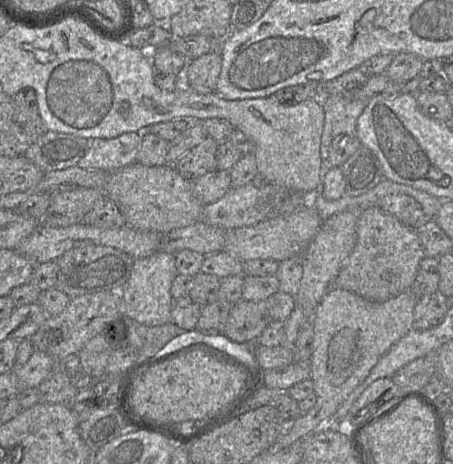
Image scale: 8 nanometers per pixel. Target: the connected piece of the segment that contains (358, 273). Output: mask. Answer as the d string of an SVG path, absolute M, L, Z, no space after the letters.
M379 206L370 207L359 214L356 244L341 267L334 286L368 300L383 302L410 290L425 256L423 244L415 229L404 225Z

